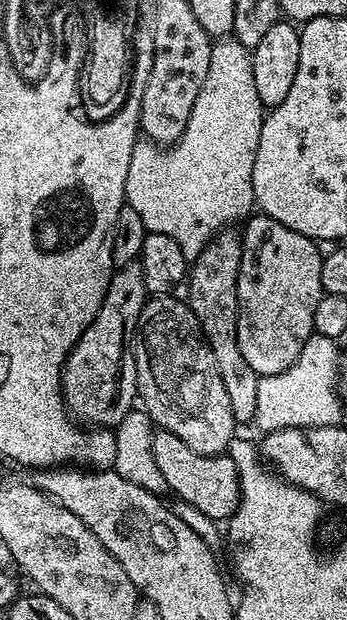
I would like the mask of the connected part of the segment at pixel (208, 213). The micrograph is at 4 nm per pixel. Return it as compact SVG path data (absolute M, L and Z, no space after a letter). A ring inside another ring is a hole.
M232 37L215 38L210 49L208 77L204 77L204 85L200 85L200 97L196 97L196 105L192 109L192 117L188 117L188 125L184 129L184 133L175 143L169 145L139 141L135 143L132 149L132 161L128 161L126 203L132 209L136 209L136 213L140 213L140 221L144 221L147 232L164 233L164 237L172 237L172 241L176 241L176 245L180 245L180 249L188 261L195 259L210 244L219 231L229 228L233 224L230 222L237 215L242 215L241 217L249 216L255 206L254 190L252 189L252 165L256 161L256 149L260 145L260 129L264 118L264 108L260 97L256 97L256 80L252 78L251 54L251 48L240 45L240 41L236 41Z

